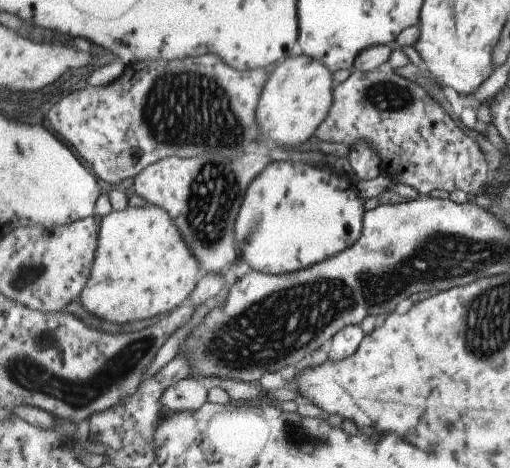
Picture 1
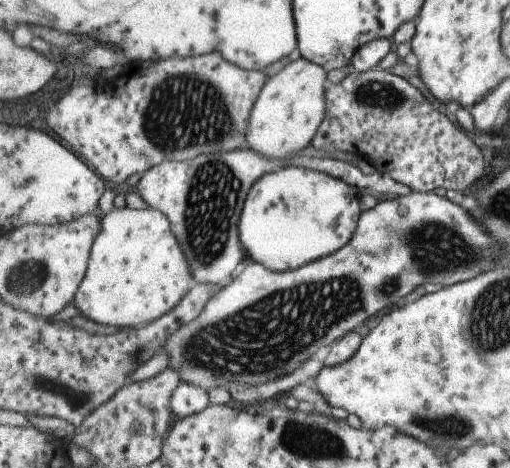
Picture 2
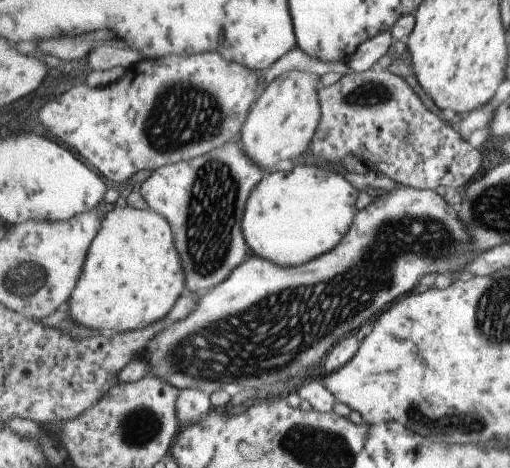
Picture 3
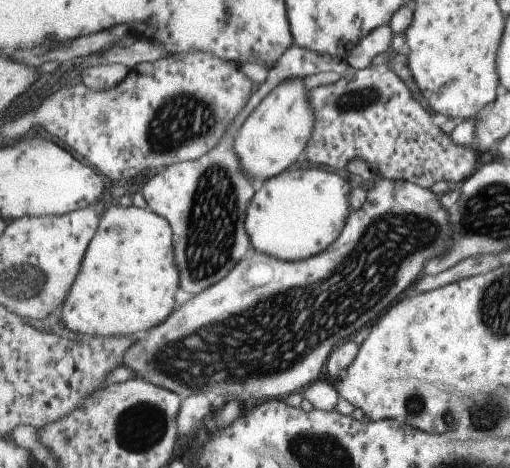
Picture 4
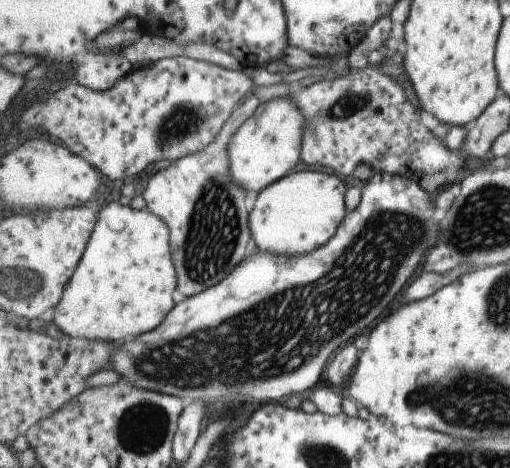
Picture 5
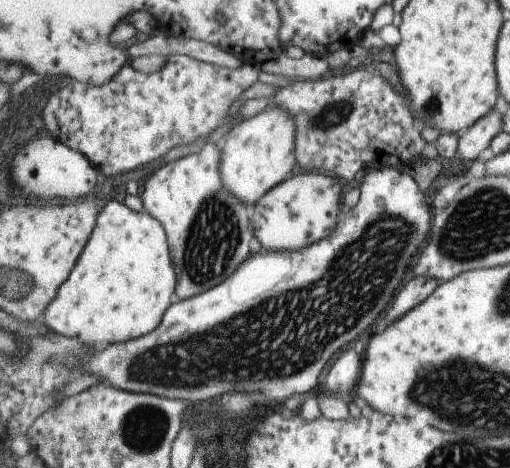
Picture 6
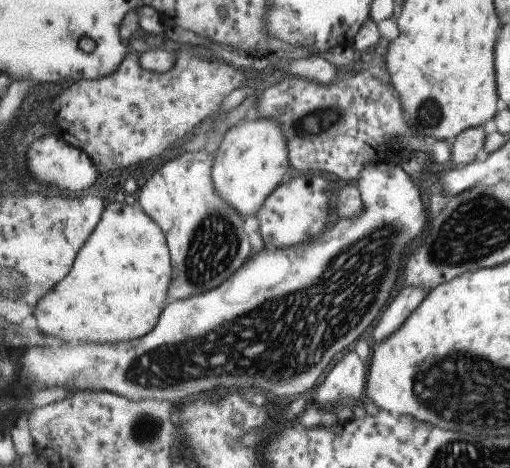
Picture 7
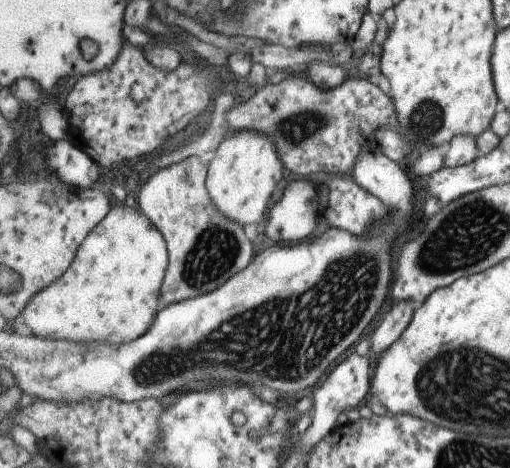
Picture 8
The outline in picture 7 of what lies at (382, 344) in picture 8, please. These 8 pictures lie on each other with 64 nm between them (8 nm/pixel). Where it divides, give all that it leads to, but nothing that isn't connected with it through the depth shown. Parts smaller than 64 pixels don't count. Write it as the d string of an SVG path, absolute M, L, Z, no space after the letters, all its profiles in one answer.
M405 285L399 290L397 297L390 302L385 314L382 314L378 324L373 328L374 342L379 344L387 340L393 332L397 332L429 293L429 290L414 285Z

